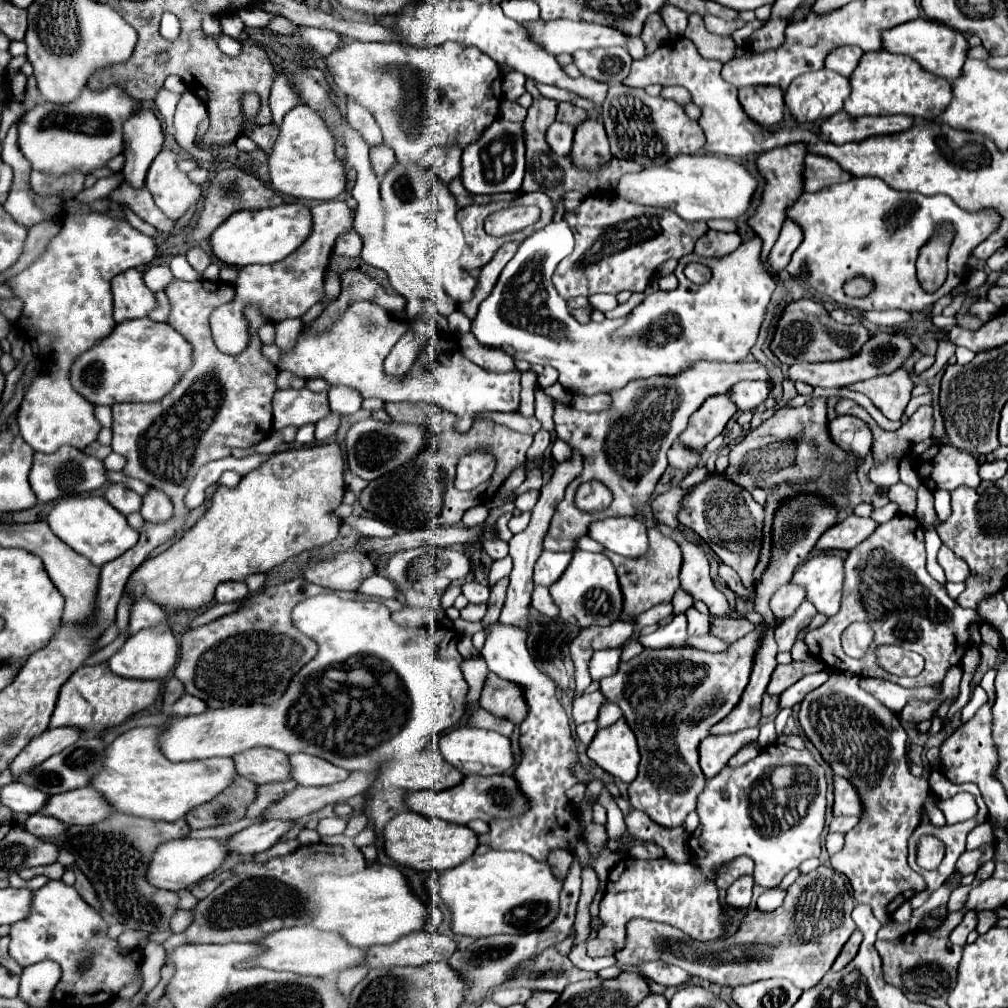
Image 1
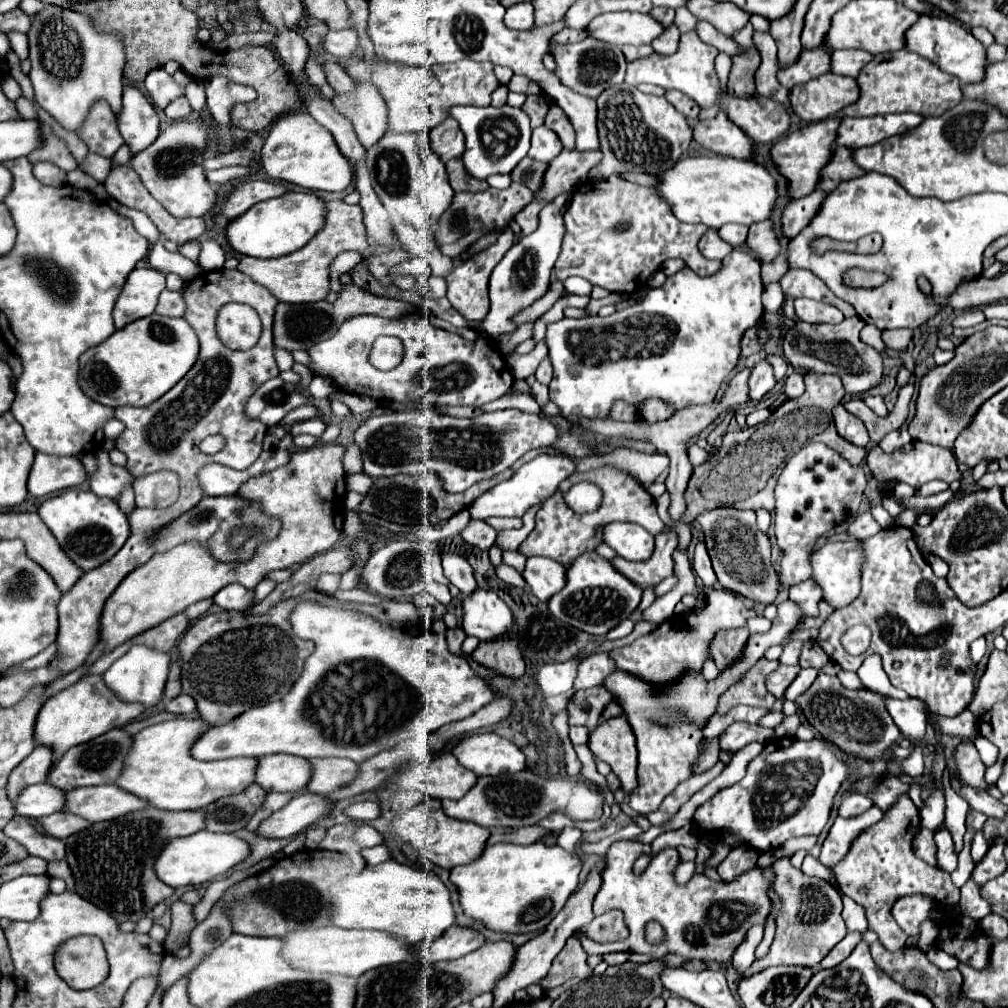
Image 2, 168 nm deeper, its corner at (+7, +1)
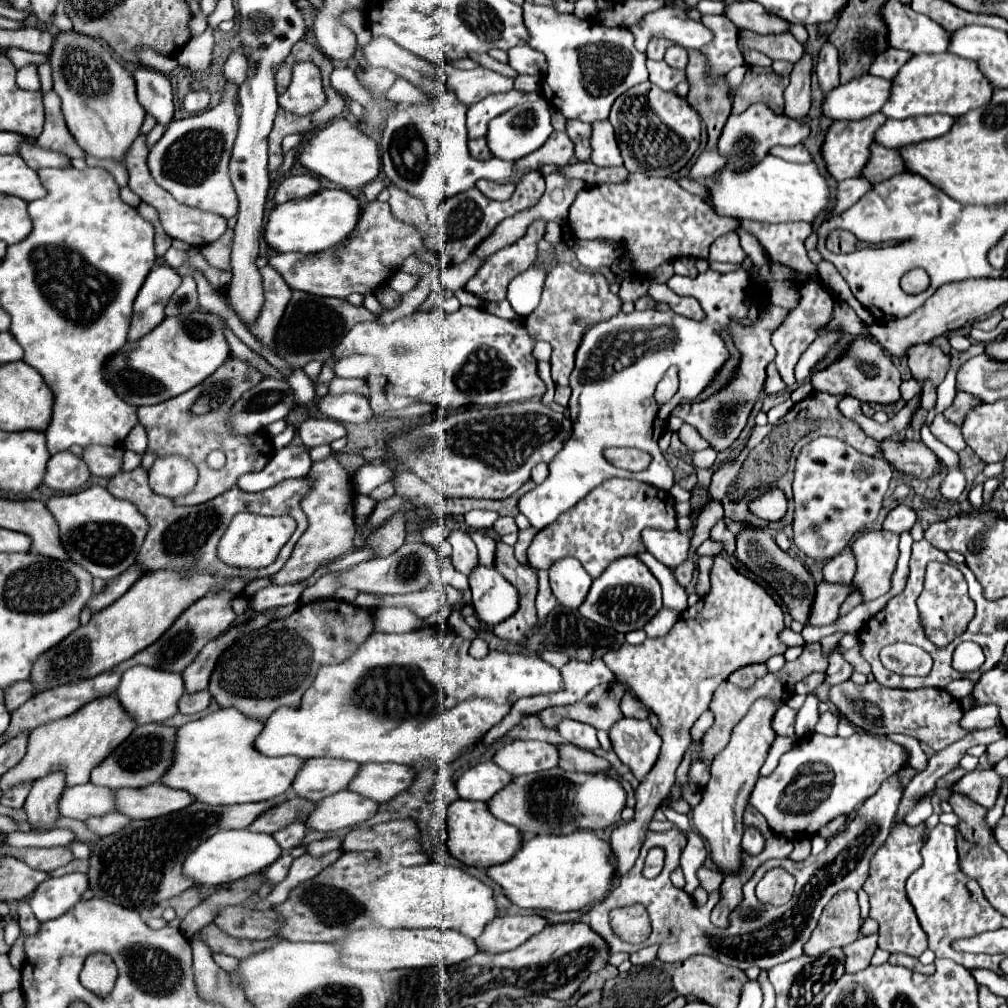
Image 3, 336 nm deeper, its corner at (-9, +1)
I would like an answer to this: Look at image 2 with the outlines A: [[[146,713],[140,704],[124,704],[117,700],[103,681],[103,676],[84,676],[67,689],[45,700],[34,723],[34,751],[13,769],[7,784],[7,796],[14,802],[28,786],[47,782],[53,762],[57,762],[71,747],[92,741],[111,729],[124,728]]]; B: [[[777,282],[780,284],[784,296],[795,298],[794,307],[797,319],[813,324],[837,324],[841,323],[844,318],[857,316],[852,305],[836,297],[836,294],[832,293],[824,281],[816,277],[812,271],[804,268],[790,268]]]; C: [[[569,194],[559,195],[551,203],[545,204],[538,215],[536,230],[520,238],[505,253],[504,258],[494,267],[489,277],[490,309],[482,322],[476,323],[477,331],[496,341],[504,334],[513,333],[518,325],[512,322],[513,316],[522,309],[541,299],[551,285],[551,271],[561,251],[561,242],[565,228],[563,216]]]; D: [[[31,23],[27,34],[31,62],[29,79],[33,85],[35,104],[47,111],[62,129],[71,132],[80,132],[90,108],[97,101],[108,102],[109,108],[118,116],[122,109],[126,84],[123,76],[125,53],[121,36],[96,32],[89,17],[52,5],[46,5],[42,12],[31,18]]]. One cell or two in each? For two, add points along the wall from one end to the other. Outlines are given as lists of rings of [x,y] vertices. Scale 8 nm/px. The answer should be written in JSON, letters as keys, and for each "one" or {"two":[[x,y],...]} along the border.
{"A":{"two":[[35,746],[47,746],[52,752],[53,761]]},"B":{"two":[[795,298],[805,297],[833,304],[844,317]]},"C":"one","D":"one"}

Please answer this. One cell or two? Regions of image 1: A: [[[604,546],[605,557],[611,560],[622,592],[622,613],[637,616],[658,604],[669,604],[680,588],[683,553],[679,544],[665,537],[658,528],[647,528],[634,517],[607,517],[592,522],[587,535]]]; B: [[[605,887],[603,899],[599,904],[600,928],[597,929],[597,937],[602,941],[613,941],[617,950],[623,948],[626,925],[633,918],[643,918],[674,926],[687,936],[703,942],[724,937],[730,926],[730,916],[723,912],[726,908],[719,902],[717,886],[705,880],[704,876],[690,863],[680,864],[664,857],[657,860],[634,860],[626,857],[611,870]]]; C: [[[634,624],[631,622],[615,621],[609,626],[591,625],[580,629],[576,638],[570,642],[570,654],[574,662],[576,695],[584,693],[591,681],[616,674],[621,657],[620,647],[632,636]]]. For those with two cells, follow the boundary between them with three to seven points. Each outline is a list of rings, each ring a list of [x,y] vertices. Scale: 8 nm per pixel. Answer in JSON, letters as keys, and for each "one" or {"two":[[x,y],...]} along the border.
{"A":{"two":[[647,528],[646,549],[636,557],[626,557],[604,549]]},"B":"one","C":{"two":[[619,648],[600,649],[590,658],[587,668],[592,679]]}}

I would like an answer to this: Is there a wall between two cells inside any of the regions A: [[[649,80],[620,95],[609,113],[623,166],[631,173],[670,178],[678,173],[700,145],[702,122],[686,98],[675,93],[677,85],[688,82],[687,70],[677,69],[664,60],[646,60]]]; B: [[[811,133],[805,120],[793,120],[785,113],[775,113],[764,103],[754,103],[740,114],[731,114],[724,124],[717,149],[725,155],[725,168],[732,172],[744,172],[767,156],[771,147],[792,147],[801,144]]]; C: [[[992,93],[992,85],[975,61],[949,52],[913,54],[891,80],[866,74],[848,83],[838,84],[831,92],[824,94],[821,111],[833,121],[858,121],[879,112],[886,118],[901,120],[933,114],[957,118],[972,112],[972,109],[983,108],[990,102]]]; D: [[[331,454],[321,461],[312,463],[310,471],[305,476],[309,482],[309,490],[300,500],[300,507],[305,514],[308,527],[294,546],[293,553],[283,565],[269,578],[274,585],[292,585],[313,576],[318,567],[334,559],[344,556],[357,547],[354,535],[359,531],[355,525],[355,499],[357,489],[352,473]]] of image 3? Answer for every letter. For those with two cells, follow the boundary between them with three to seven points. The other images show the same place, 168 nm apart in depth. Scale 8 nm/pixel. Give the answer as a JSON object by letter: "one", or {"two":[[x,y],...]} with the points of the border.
{"A":{"two":[[649,81],[664,90],[674,91]]},"B":"one","C":{"two":[[891,80],[890,94],[882,105],[881,111]]},"D":"one"}

